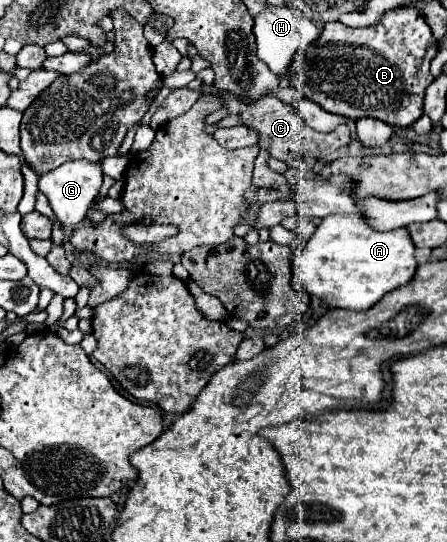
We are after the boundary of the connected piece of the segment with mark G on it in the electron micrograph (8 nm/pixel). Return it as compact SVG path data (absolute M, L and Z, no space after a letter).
M76 159L76 161L68 161L44 175L38 177L38 189L48 197L50 207L54 209L58 221L68 227L68 225L76 225L86 217L88 205L94 201L98 189L102 185L102 167L100 163L92 163L86 159Z

